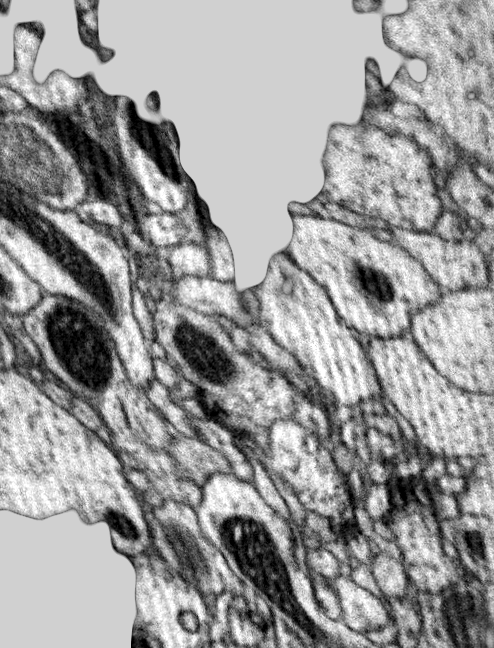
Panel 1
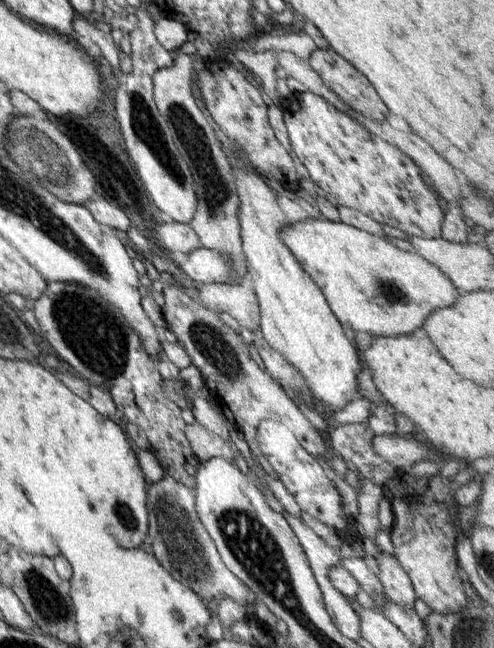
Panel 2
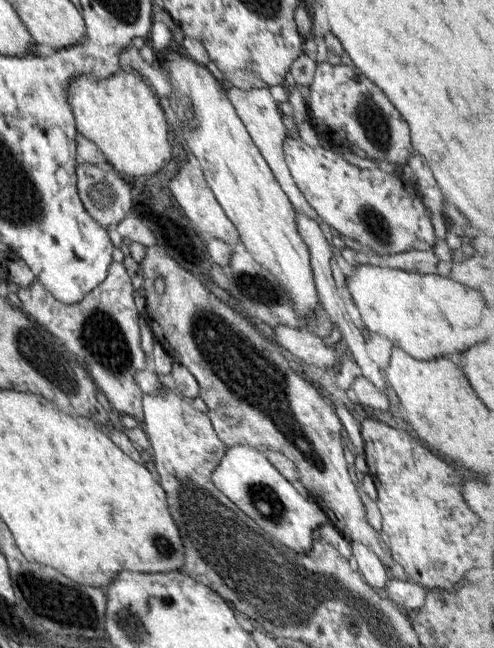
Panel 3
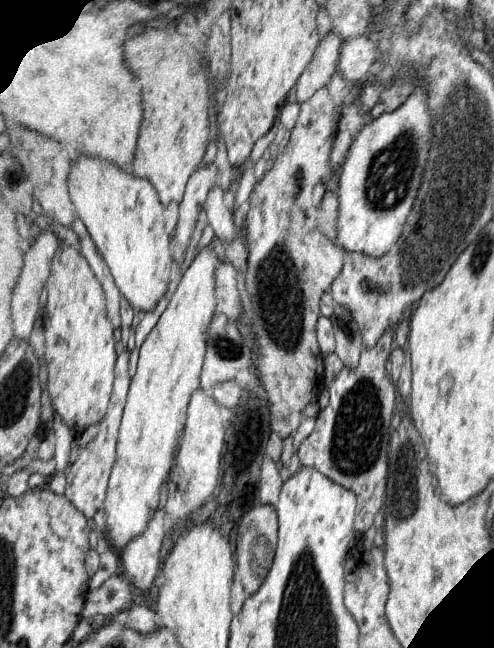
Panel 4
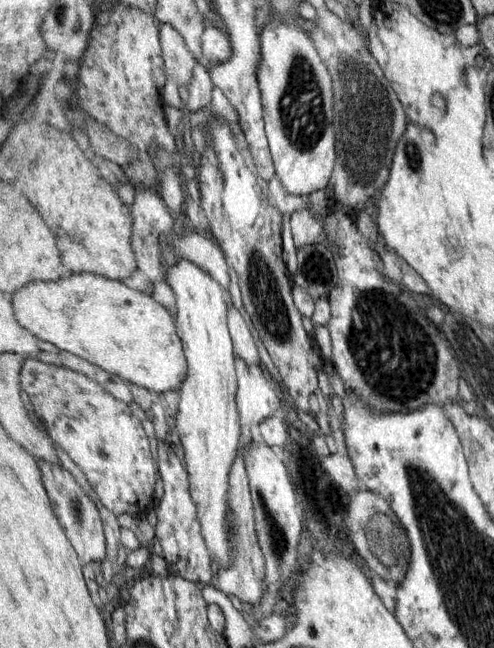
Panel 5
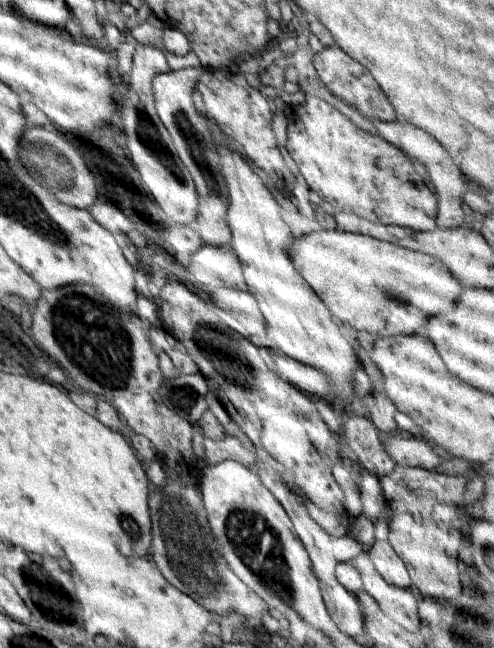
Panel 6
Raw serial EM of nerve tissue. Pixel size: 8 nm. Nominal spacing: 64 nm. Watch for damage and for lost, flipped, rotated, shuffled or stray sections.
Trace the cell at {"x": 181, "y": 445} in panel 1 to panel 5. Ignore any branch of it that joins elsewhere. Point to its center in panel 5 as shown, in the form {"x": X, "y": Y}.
{"x": 277, "y": 195}

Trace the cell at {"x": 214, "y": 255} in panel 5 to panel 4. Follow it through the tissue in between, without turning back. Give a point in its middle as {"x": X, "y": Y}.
{"x": 223, "y": 224}

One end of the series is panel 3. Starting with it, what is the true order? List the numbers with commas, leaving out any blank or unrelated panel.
3, 4, 5, 6, 2, 1

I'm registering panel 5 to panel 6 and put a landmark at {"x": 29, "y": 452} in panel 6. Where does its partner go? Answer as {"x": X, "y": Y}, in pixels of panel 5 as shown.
{"x": 487, "y": 257}

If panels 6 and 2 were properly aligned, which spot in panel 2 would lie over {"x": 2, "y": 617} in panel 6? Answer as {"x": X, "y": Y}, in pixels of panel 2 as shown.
{"x": 4, "y": 625}

